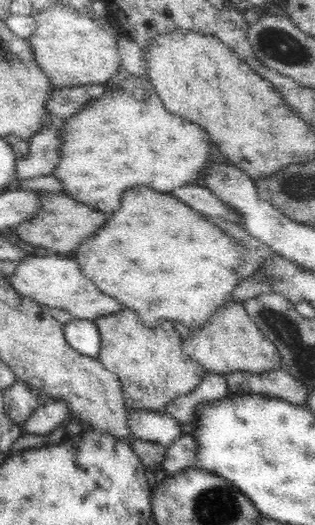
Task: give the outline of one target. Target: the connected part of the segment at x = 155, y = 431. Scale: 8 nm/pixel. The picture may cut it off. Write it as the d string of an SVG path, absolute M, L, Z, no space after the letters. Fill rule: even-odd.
M130 409L129 419L133 435L141 440L159 443L165 448L170 447L171 443L180 436L180 422L161 412L149 412L146 410Z

